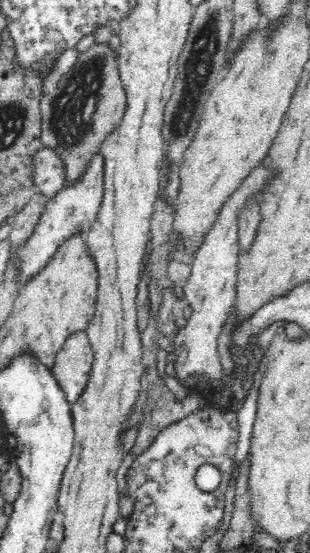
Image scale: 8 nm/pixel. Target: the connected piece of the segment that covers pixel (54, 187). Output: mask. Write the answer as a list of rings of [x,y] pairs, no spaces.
[[[38,147],[34,152],[31,156],[32,182],[39,193],[51,199],[63,188],[63,164],[50,148]]]

